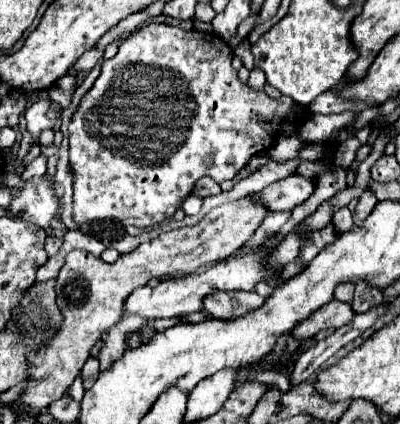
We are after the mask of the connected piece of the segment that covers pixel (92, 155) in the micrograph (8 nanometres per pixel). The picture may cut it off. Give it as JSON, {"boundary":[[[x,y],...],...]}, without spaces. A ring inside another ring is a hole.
{"boundary":[[[151,22],[139,28],[137,32],[129,34],[127,40],[121,42],[119,52],[105,60],[101,66],[101,74],[95,80],[93,88],[81,98],[81,104],[77,106],[71,124],[69,124],[69,162],[75,172],[73,178],[73,222],[77,226],[91,224],[95,220],[119,220],[123,226],[153,226],[169,216],[175,214],[175,210],[181,208],[181,200],[191,194],[195,182],[203,176],[211,176],[215,182],[233,180],[233,176],[251,160],[251,156],[263,152],[269,148],[279,136],[281,136],[281,122],[285,120],[287,112],[295,106],[293,100],[281,96],[279,100],[269,98],[265,92],[253,92],[247,84],[241,84],[237,78],[237,72],[231,66],[233,50],[221,36],[215,32],[199,32],[199,30],[181,30],[177,26],[165,24],[165,22]]]}

